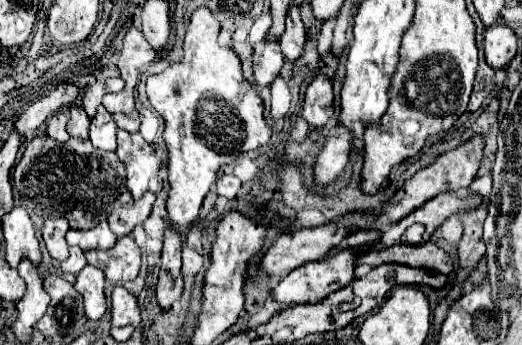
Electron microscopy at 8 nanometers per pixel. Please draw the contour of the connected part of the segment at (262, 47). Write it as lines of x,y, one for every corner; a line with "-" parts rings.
262,40
254,46
254,76
260,86
270,86
280,74
284,56
280,52
278,40

